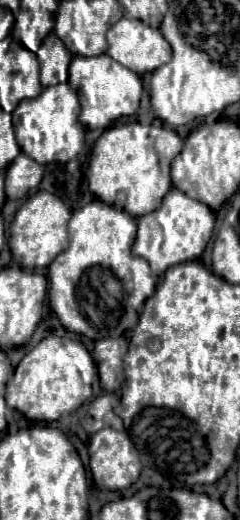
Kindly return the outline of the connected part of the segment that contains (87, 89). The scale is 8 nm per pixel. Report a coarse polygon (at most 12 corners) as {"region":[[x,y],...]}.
{"region":[[109,55],[73,57],[87,129],[139,109],[139,75]]}

